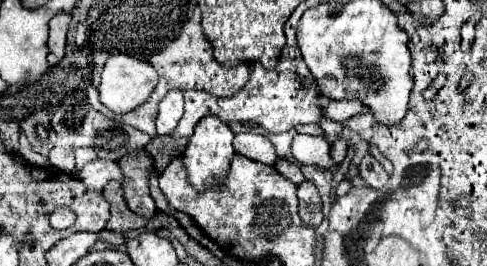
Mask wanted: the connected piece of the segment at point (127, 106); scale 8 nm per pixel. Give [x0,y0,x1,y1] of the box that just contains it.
[98,55,158,113]

